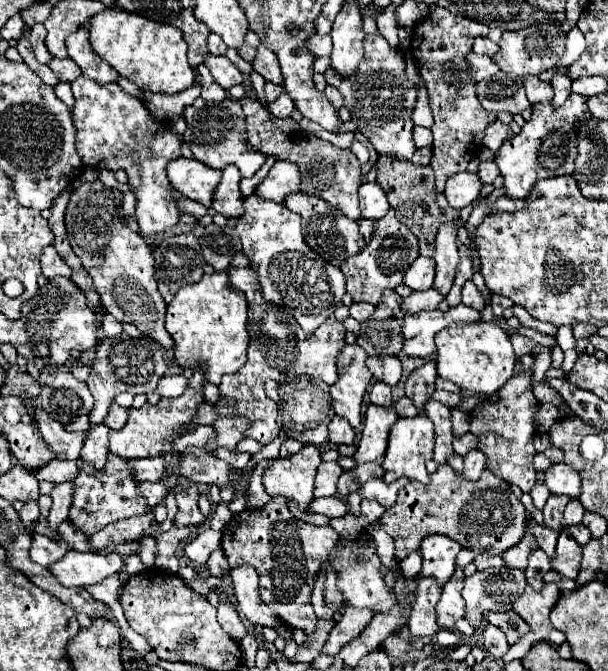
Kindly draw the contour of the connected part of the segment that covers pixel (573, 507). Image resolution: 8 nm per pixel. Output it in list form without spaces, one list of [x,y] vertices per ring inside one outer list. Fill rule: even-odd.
[[[572,500],[572,502],[566,504],[566,510],[564,510],[564,524],[566,526],[580,524],[582,516],[584,516],[584,508],[582,508],[582,504],[578,500]]]

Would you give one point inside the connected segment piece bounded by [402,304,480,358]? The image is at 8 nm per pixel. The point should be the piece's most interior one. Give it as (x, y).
(418, 332)

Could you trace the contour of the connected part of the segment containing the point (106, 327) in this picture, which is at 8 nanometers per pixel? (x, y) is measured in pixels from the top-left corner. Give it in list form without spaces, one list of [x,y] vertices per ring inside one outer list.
[[[110,314],[104,318],[104,324],[102,324],[102,330],[106,332],[106,336],[108,338],[114,338],[114,336],[118,336],[118,334],[122,334],[122,324],[116,320],[116,318],[112,318]]]

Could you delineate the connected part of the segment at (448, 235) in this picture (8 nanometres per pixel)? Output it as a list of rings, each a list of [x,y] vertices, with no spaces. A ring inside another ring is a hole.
[[[458,220],[454,222],[444,222],[438,228],[436,234],[436,242],[434,242],[434,260],[436,260],[436,280],[434,280],[434,288],[438,288],[442,294],[448,294],[460,264],[460,256],[458,256],[458,240],[456,240],[456,232],[458,232]]]

